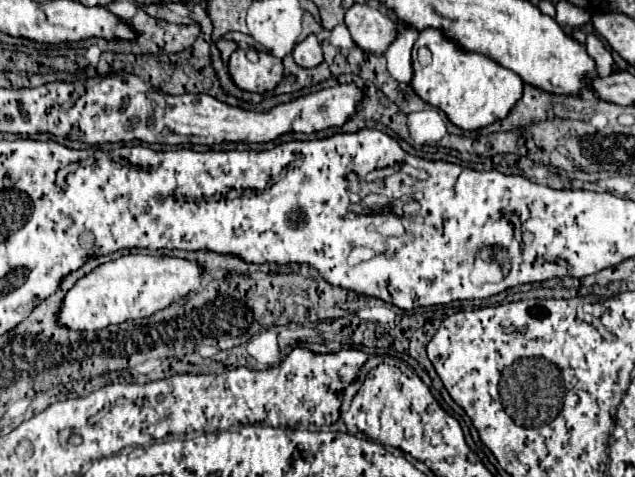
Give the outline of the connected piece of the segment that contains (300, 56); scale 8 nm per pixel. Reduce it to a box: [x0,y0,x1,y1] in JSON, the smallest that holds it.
[292,35,322,67]

